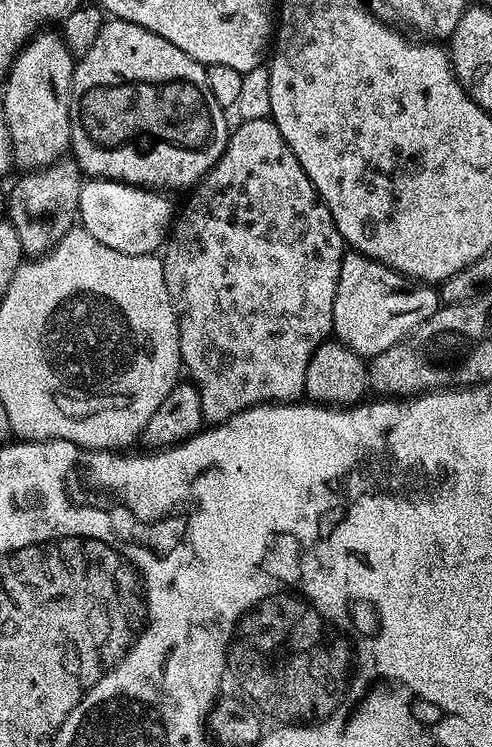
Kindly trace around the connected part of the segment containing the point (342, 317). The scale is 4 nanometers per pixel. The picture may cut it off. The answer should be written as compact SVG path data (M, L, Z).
M348 250L340 261L340 277L332 303L332 332L335 339L357 356L375 358L428 319L437 307L435 287L424 282L409 283L395 268L371 260L361 252Z

